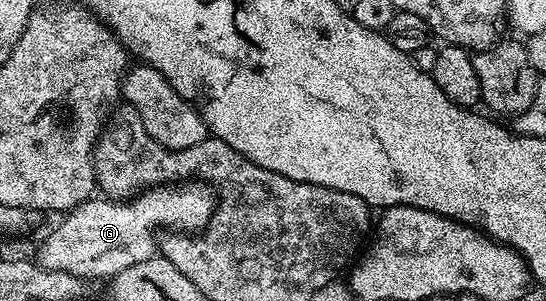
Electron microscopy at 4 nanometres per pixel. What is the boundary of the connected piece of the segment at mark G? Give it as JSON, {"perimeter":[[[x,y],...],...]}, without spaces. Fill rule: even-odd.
{"perimeter":[[[174,185],[169,189],[151,189],[149,191],[142,192],[141,195],[131,198],[129,201],[119,201],[109,197],[91,197],[86,202],[75,207],[73,211],[69,212],[65,216],[66,219],[42,244],[38,247],[38,256],[36,256],[36,262],[39,267],[43,267],[46,271],[59,271],[60,273],[68,273],[74,275],[76,278],[83,281],[89,281],[89,279],[103,279],[103,281],[109,281],[113,279],[116,273],[120,273],[124,269],[128,269],[128,265],[140,265],[140,261],[148,261],[149,259],[155,258],[156,255],[156,239],[154,243],[154,234],[157,233],[158,227],[170,227],[171,232],[174,233],[198,233],[203,229],[209,228],[210,220],[214,218],[214,208],[216,206],[215,200],[212,198],[211,192],[207,190],[205,186],[202,187],[190,187],[194,185]]]}

